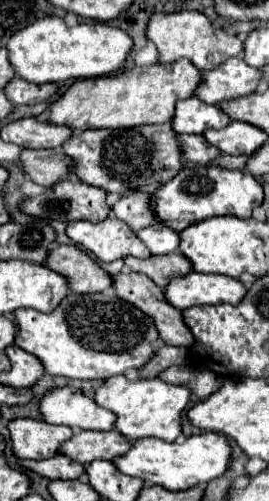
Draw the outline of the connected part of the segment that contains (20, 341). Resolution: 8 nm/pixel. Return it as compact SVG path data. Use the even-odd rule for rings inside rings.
M114 289L82 295L70 293L54 313L18 309L16 345L36 355L50 375L68 379L110 379L128 369L142 369L162 343L154 319L114 295Z

